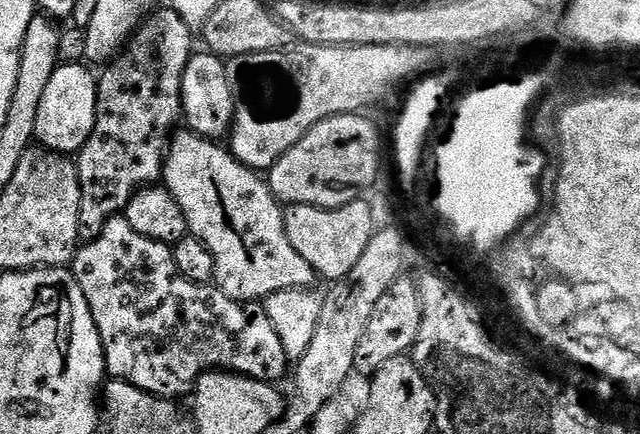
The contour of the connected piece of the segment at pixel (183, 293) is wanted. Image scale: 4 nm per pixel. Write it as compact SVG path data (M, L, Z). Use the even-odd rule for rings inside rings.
M125 216L109 219L101 228L101 236L76 249L73 273L81 292L85 292L89 312L93 312L103 345L103 364L114 381L128 382L158 398L179 400L182 394L190 395L198 379L210 371L230 372L270 384L279 384L286 374L288 377L285 346L262 305L233 300L214 284L198 286L185 280L177 272L172 247L133 232Z

